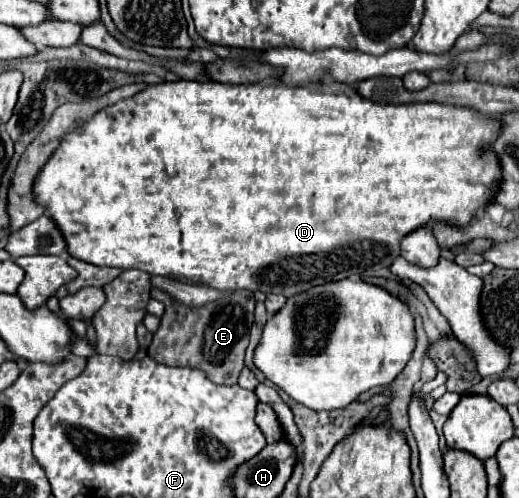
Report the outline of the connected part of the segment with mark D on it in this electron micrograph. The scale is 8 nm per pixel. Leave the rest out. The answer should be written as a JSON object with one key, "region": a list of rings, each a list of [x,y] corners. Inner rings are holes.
{"region":[[[178,79],[178,81],[170,81],[170,83],[158,83],[158,85],[148,85],[144,87],[140,93],[136,93],[134,97],[126,99],[126,101],[118,101],[102,111],[98,111],[90,121],[86,121],[82,127],[74,129],[72,133],[66,133],[66,137],[62,137],[58,149],[52,153],[50,161],[46,161],[46,165],[40,169],[38,177],[34,179],[34,201],[40,203],[44,207],[44,215],[48,215],[56,227],[60,229],[62,237],[66,239],[66,251],[70,257],[76,257],[80,261],[86,261],[90,265],[98,265],[98,267],[118,267],[118,269],[140,269],[146,271],[150,275],[162,275],[162,277],[170,277],[182,283],[196,283],[196,285],[206,285],[212,289],[220,289],[220,291],[236,291],[236,289],[250,289],[250,291],[262,291],[262,293],[276,293],[276,295],[296,295],[302,293],[310,287],[316,285],[324,285],[330,281],[340,281],[344,277],[354,277],[366,269],[380,269],[380,267],[388,267],[394,257],[400,255],[400,239],[406,237],[408,233],[412,233],[414,229],[430,223],[430,221],[450,221],[454,225],[466,225],[470,219],[476,217],[476,213],[480,209],[484,209],[488,205],[488,201],[492,199],[494,189],[498,187],[500,181],[500,169],[498,169],[498,161],[494,161],[494,157],[482,157],[482,153],[478,153],[478,145],[486,145],[486,141],[494,141],[494,133],[498,133],[498,119],[494,117],[478,117],[472,109],[464,109],[464,107],[452,107],[452,105],[442,105],[442,103],[410,103],[410,105],[374,105],[372,101],[366,101],[364,97],[360,97],[356,93],[354,87],[346,85],[346,83],[336,83],[336,81],[324,81],[324,83],[314,83],[314,85],[306,85],[306,87],[294,87],[294,85],[282,85],[282,83],[272,83],[272,85],[260,85],[260,83],[252,83],[252,85],[226,85],[226,83],[214,83],[214,81],[188,81],[188,79]]]}

